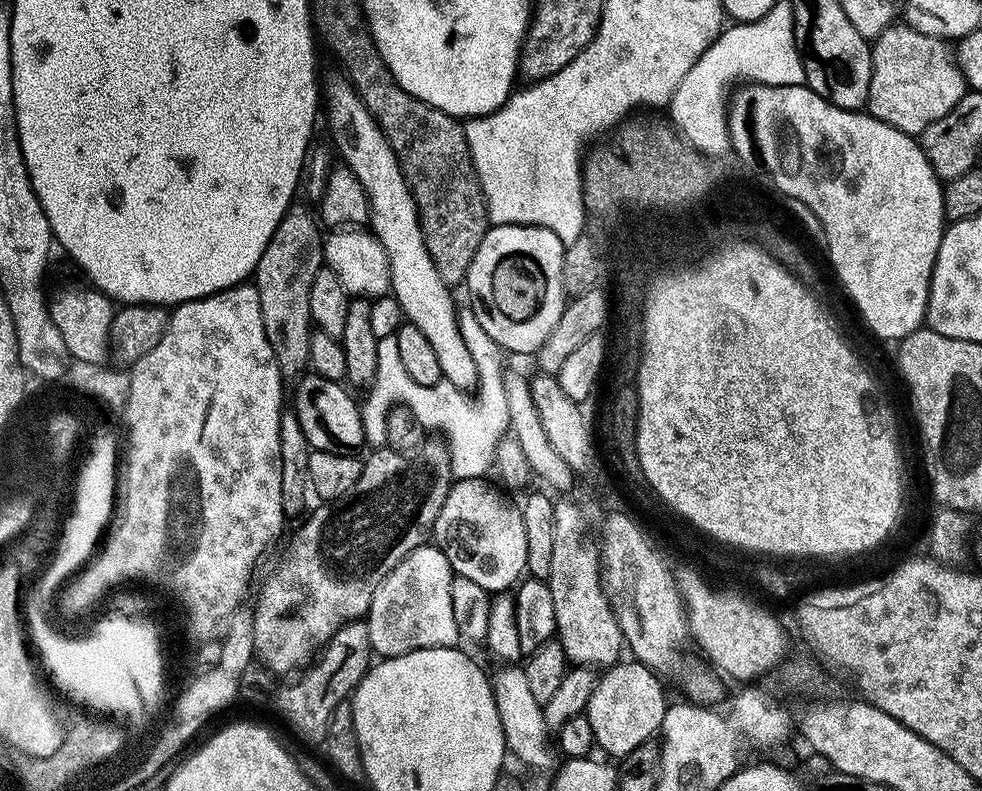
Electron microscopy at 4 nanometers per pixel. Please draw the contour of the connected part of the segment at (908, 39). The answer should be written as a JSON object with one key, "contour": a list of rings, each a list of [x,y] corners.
{"contour":[[[903,22],[893,23],[881,36],[877,36],[872,44],[872,81],[867,111],[884,124],[897,128],[900,132],[906,132],[913,138],[919,137],[919,132],[926,131],[943,116],[951,117],[964,99],[966,91],[964,69],[961,61],[959,59],[956,61],[952,48],[953,45],[947,40],[922,34]]]}

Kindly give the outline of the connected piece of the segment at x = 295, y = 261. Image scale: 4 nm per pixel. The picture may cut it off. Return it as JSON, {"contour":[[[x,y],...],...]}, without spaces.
{"contour":[[[289,207],[278,222],[254,273],[258,302],[262,306],[262,330],[266,330],[266,342],[274,350],[281,377],[288,382],[299,381],[310,368],[310,338],[314,331],[310,290],[314,286],[314,274],[325,267],[322,233],[316,229],[317,221],[296,207]]]}

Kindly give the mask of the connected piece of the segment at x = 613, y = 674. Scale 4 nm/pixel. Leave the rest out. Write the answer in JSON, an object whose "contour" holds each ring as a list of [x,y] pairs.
{"contour":[[[635,659],[626,660],[603,669],[594,694],[590,694],[586,715],[599,751],[609,752],[612,756],[631,757],[642,742],[653,739],[659,733],[669,701],[664,700],[664,688],[657,673]]]}

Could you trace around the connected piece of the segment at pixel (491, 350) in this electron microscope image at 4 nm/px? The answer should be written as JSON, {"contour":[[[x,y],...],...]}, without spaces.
{"contour":[[[464,306],[457,311],[459,318],[459,332],[462,340],[466,344],[466,350],[470,351],[470,356],[474,358],[476,368],[482,373],[482,388],[484,384],[484,403],[480,406],[480,411],[474,410],[468,402],[467,393],[450,383],[449,380],[441,378],[434,386],[421,386],[407,374],[406,368],[399,358],[398,340],[396,335],[387,335],[386,338],[378,340],[378,370],[375,371],[375,380],[371,388],[367,391],[365,402],[361,403],[361,414],[365,441],[374,448],[383,447],[387,438],[387,416],[390,409],[396,406],[404,406],[411,410],[419,424],[427,431],[442,432],[443,439],[448,446],[448,453],[451,458],[451,472],[453,479],[464,480],[478,478],[483,479],[486,473],[491,472],[495,465],[496,450],[499,443],[510,430],[509,410],[507,407],[504,370],[501,368],[501,358],[504,358],[502,350],[497,346],[486,330],[478,323],[478,318],[471,307]]]}

